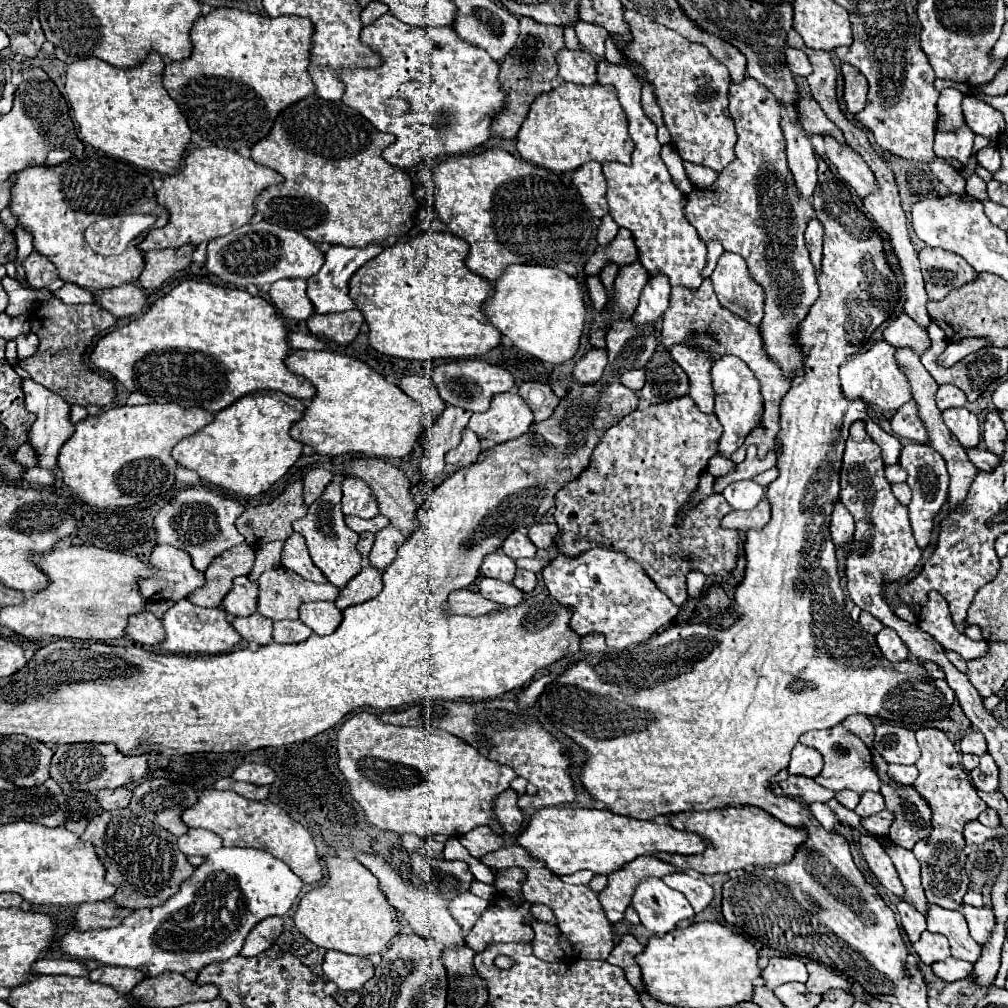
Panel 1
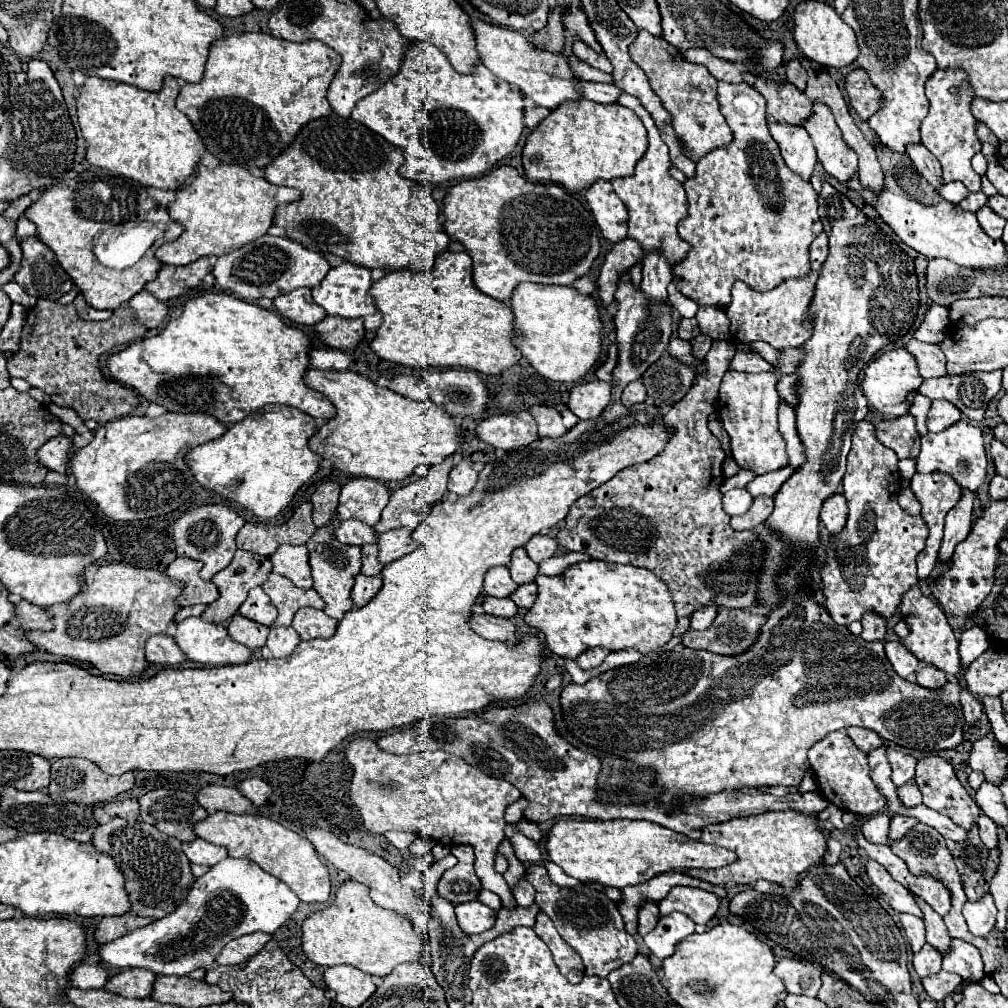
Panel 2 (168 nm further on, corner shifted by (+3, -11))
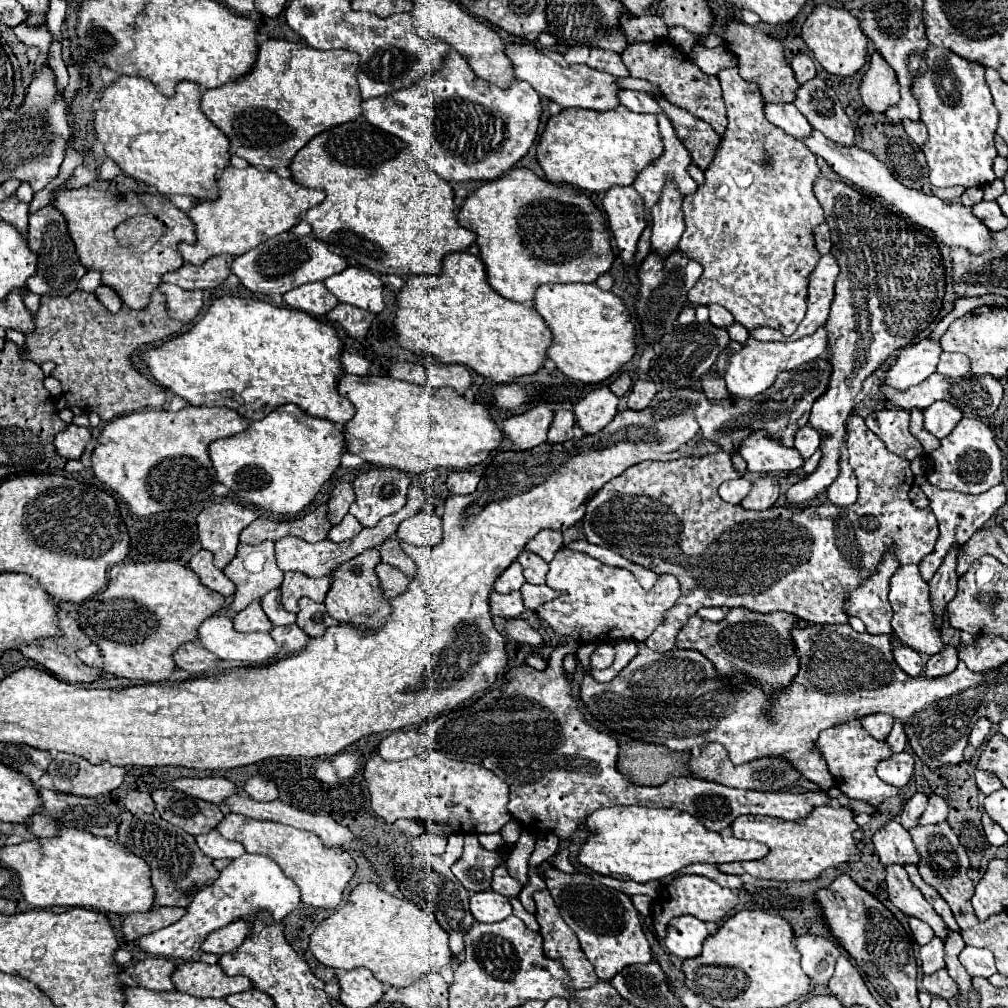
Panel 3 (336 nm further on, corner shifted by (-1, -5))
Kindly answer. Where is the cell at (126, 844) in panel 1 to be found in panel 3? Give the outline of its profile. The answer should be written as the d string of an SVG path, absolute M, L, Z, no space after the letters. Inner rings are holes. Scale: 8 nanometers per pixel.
M134 815L120 823L118 827L118 839L120 845L134 851L138 857L142 857L150 869L150 881L154 887L154 905L170 905L170 907L188 907L192 895L204 885L210 885L218 871L212 867L212 861L202 855L192 835L184 833L182 829L166 823L158 815Z

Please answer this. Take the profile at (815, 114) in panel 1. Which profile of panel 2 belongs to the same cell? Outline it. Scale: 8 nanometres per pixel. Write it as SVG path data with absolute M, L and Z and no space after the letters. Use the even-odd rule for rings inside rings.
M756 77L754 87L766 99L766 117L788 125L800 125L812 115L812 101L790 83L768 83L764 77Z

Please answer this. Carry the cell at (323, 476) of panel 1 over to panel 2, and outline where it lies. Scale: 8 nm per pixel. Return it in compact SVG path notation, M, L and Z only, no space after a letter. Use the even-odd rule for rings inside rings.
M326 481L316 489L316 493L312 495L312 505L314 505L312 517L316 527L330 525L332 517L336 515L338 497L340 497L340 485L334 481Z

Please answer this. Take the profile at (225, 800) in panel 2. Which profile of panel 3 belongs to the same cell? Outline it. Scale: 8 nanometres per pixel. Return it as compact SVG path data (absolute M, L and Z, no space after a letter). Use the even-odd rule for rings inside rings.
M182 777L182 779L176 779L172 787L192 797L198 797L202 801L216 803L216 805L222 805L228 797L236 795L236 785L224 777L208 777L208 779Z

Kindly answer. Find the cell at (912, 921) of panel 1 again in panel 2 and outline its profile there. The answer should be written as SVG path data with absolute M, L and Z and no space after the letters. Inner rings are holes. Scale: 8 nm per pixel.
M900 915L900 921L902 921L902 927L906 931L906 937L912 945L912 951L918 953L924 943L926 943L926 935L924 935L924 921L914 917L914 915Z

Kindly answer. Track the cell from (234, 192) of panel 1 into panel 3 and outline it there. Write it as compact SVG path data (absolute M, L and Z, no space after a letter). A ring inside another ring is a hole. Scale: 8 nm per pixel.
M226 167L218 177L218 197L208 201L196 201L196 205L186 211L186 215L196 225L196 243L180 243L178 251L184 261L192 265L202 265L212 255L242 255L252 247L264 243L266 239L290 231L300 223L300 213L322 203L324 191L308 189L292 179L282 179L270 169L246 167L234 169Z

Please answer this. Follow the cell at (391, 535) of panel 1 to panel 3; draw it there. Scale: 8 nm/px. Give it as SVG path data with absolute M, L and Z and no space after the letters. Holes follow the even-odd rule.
M418 511L414 517L400 523L396 537L408 545L434 547L442 541L442 521L432 511Z

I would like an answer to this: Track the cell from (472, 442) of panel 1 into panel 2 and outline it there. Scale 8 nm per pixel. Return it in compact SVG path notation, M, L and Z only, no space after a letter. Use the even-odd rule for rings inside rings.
M462 459L452 471L450 471L450 479L448 479L448 491L456 493L456 495L468 495L472 491L472 487L478 481L478 473L472 469L472 461L470 459Z

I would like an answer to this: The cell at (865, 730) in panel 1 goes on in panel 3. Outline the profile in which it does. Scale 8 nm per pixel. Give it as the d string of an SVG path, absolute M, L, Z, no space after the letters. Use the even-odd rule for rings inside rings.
M866 715L860 719L862 727L878 741L884 741L886 735L890 733L890 727L894 723L894 719L890 719L888 715Z

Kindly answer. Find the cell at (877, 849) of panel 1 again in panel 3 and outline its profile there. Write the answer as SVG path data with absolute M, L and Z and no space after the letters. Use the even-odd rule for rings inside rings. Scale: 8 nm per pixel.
M888 865L886 867L886 885L888 885L888 897L890 901L910 917L918 917L926 921L934 933L942 939L946 935L946 925L942 923L942 917L930 907L930 903L924 899L924 895L918 891L918 887L912 885L908 879L908 873L902 865Z

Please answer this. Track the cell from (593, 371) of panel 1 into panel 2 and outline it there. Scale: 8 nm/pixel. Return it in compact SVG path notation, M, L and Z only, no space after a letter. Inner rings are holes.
M584 381L574 385L574 389L570 391L570 403L568 409L578 417L578 419L588 419L594 421L598 419L598 415L602 415L602 409L606 409L606 405L610 403L610 385L606 385L604 381Z

